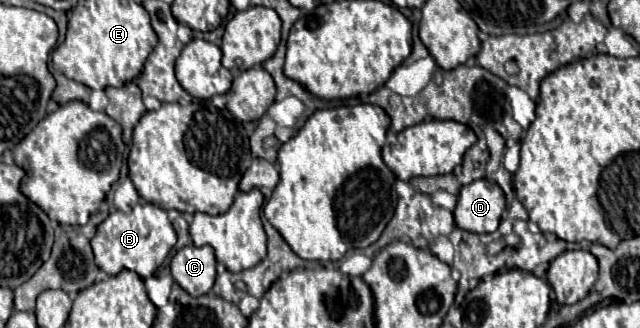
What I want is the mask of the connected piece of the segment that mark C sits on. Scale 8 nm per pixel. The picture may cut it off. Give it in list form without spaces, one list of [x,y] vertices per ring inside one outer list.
[[[189,245],[171,259],[171,275],[191,297],[201,297],[215,283],[215,265],[215,253],[209,245]]]

